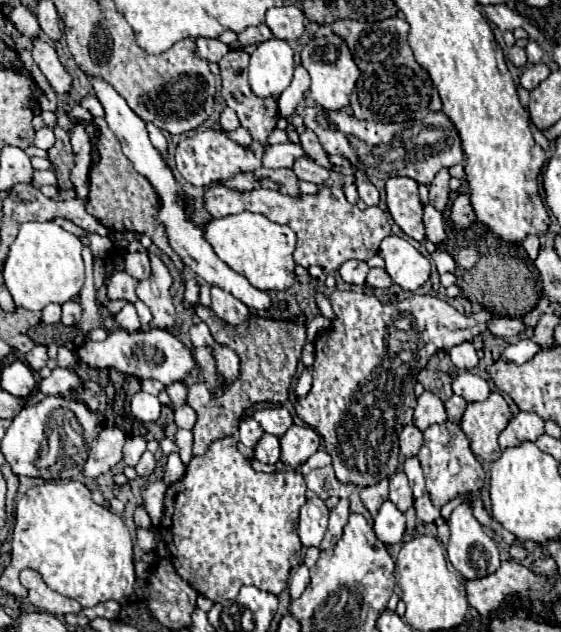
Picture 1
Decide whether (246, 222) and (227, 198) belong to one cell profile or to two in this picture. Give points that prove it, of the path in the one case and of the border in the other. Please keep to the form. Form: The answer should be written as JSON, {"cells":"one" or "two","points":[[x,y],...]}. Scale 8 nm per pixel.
{"cells":"two","points":[[213,217],[221,218],[245,211],[260,213],[266,216],[268,220],[276,222],[276,224],[289,226],[296,233],[297,244]]}

